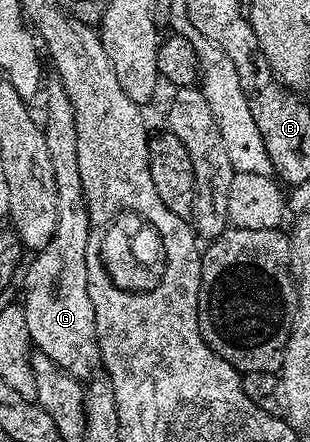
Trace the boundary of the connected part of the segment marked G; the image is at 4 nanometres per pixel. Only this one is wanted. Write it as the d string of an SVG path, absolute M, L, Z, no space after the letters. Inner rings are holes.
M56 79L46 80L43 85L43 98L45 97L45 121L43 117L43 128L45 130L45 138L47 139L47 155L51 155L51 171L55 171L55 183L57 184L57 222L55 223L55 235L51 239L51 243L47 243L47 247L36 250L33 262L24 270L25 273L25 301L23 300L23 308L27 315L27 329L29 331L30 342L40 352L46 353L47 356L55 363L59 363L59 367L63 367L78 379L89 379L94 376L93 373L102 368L101 352L99 351L99 341L97 340L97 332L95 331L95 307L91 307L91 299L87 295L87 259L85 258L85 248L91 243L91 226L89 224L89 212L85 206L85 196L83 195L83 183L79 179L79 143L75 135L75 107L71 107L71 99L67 95L67 91L62 87L60 81Z

